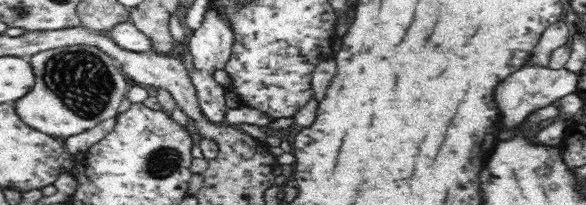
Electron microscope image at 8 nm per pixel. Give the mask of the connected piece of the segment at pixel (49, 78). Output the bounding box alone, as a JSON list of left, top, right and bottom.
[16,45,131,140]

